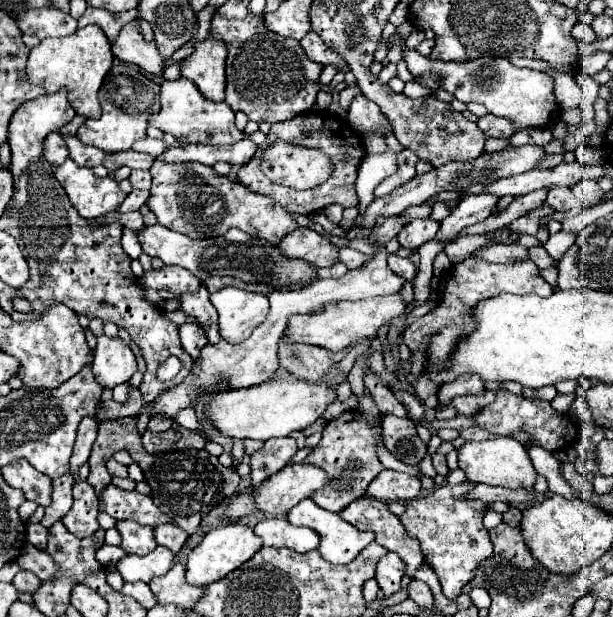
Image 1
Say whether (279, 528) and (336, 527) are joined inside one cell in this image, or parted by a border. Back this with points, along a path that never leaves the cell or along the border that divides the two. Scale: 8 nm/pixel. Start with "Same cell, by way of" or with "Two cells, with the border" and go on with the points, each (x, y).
Two cells, with the border (284, 516), (290, 524), (312, 528), (312, 530), (320, 534), (321, 542), (318, 549)

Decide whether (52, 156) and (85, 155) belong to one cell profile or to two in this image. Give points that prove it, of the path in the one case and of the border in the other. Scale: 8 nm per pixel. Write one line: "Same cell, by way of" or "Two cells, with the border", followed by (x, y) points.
Two cells, with the border (63, 135), (69, 150), (69, 157)

